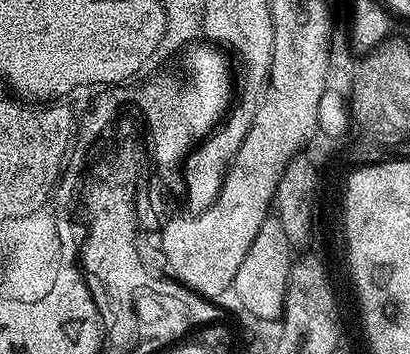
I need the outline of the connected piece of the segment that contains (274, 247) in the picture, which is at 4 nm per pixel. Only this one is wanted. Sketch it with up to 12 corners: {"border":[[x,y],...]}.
{"border":[[266,217],[231,294],[251,317],[284,315],[293,245]]}

